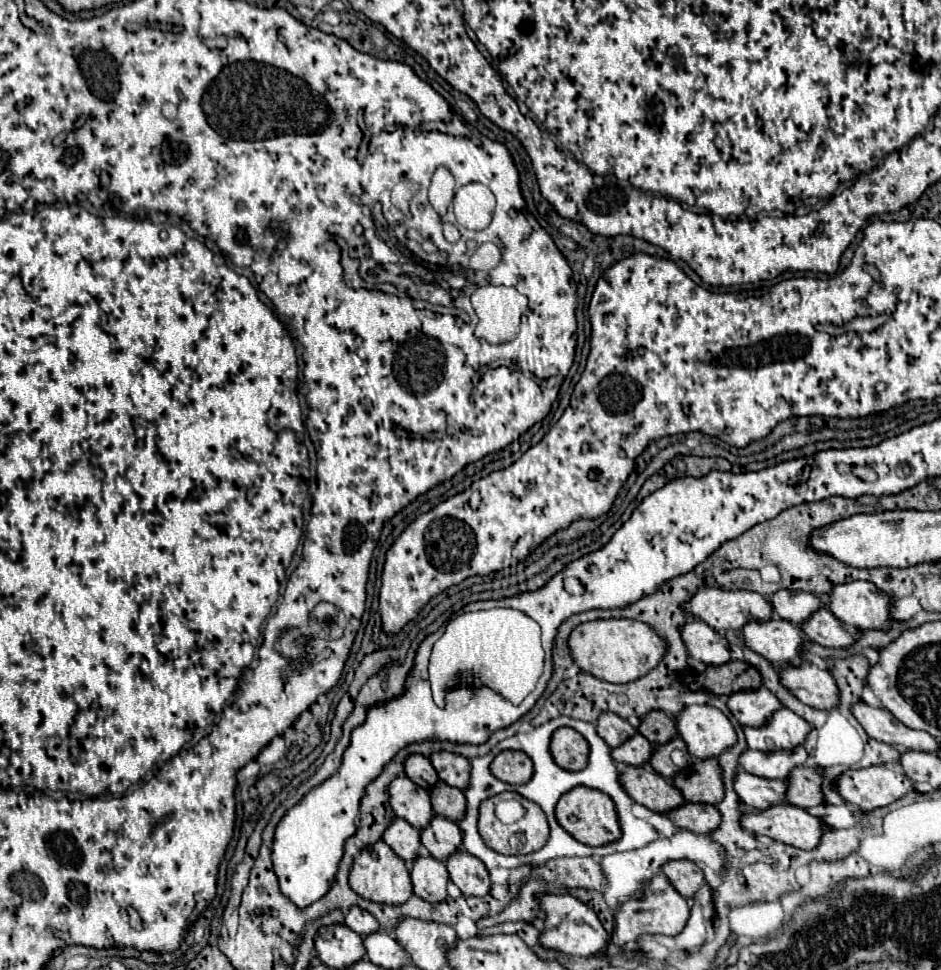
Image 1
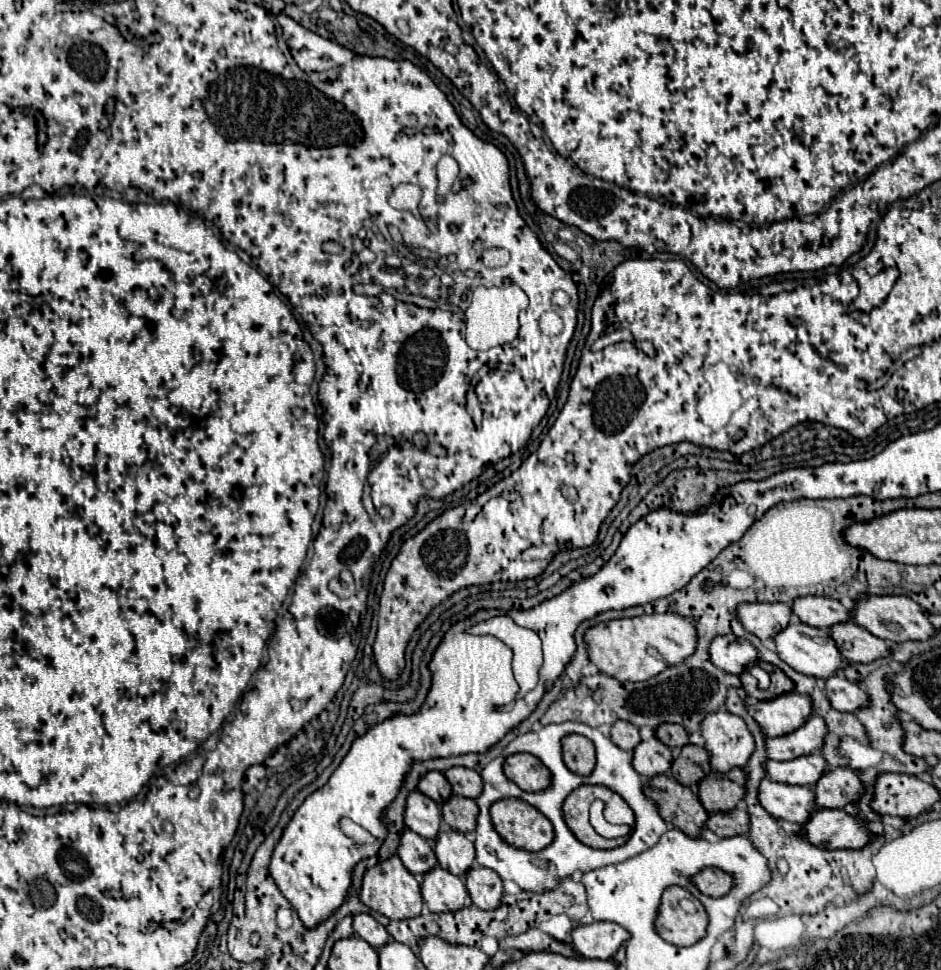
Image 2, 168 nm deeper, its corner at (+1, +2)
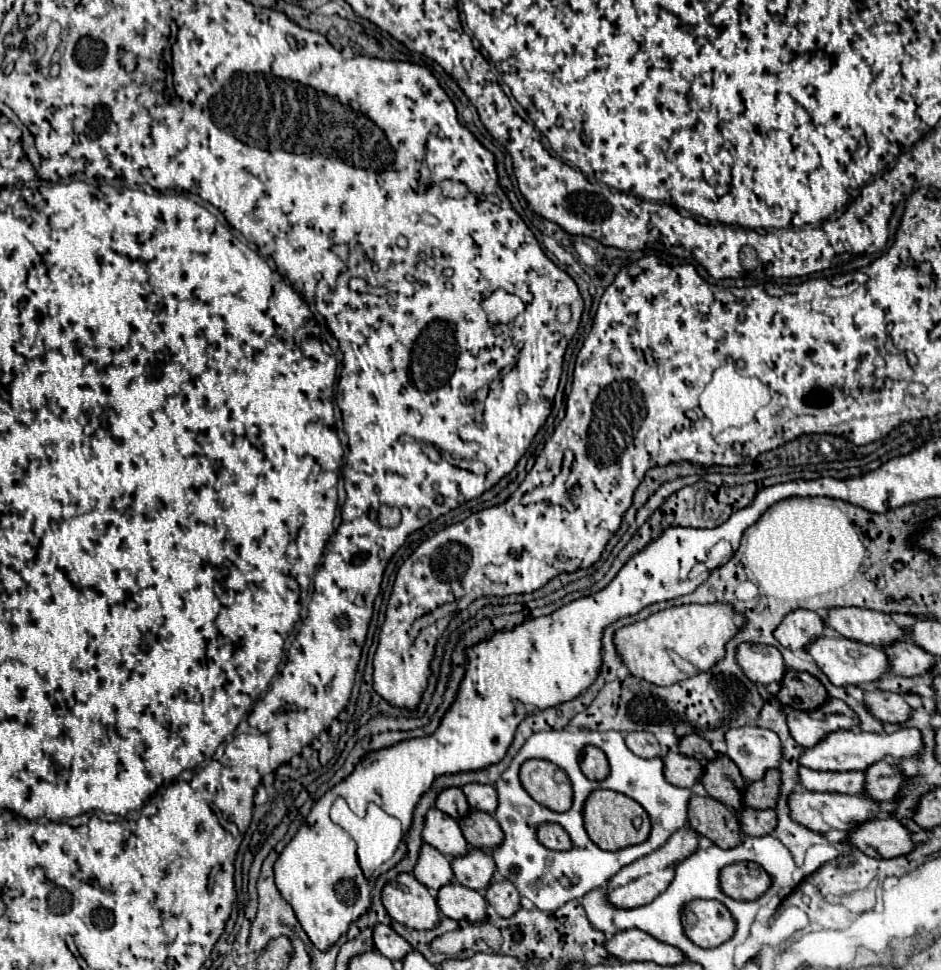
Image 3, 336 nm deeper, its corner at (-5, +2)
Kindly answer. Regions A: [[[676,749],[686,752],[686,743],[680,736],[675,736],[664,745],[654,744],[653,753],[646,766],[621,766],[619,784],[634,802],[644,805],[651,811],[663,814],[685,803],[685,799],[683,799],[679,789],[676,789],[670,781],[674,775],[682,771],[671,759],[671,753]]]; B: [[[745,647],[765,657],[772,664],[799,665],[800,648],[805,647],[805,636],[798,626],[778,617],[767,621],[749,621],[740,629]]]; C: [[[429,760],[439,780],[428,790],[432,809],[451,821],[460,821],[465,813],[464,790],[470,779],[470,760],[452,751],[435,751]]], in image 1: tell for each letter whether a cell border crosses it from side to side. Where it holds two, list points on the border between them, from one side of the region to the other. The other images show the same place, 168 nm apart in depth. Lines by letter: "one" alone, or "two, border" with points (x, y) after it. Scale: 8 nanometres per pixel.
A: two, border (646, 765), (658, 772), (669, 780)
B: one
C: two, border (439, 780), (451, 786), (463, 790)

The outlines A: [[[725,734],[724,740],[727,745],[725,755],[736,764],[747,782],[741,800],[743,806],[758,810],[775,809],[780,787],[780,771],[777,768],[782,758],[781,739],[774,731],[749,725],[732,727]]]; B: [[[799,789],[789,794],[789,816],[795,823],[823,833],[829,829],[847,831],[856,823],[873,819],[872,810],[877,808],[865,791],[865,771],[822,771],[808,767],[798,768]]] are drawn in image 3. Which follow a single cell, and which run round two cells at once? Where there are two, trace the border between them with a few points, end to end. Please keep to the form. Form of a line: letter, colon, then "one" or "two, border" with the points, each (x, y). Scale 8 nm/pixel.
A: two, border (776, 768), (767, 769), (760, 778), (747, 782)
B: two, border (799, 788), (846, 794), (862, 793)

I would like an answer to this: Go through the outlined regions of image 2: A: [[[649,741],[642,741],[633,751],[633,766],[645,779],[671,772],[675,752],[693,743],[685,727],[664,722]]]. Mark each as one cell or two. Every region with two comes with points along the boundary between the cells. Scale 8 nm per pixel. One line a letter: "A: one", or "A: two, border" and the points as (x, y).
A: two, border (655, 737), (665, 744), (675, 751)

